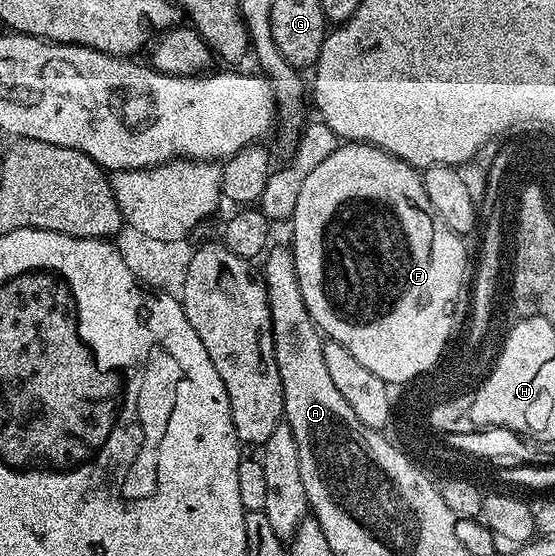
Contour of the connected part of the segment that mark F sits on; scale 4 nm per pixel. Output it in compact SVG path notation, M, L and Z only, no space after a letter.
M341 142L333 154L328 155L311 174L307 175L291 219L293 226L293 244L291 251L295 262L295 274L299 282L299 290L303 294L305 308L311 314L314 324L321 329L328 339L339 342L339 346L347 346L371 374L379 374L390 386L403 386L407 382L405 376L413 376L413 372L421 372L421 368L429 368L437 352L441 352L441 344L445 344L445 336L449 336L449 328L453 328L453 312L463 307L461 295L466 295L471 284L471 268L469 272L469 252L465 249L466 241L456 236L452 230L435 214L435 206L427 199L427 190L423 190L422 173L413 165L403 162L390 152L384 152L373 144L360 142Z

